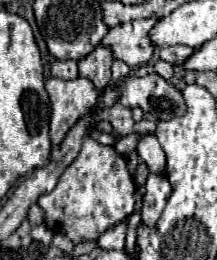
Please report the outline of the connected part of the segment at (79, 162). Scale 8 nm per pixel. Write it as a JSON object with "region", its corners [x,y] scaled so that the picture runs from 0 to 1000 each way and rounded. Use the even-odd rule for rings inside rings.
{"region":[[[396,515],[350,615],[295,654],[258,723],[175,762],[175,785],[212,823],[230,885],[304,900],[341,938],[442,923],[618,808],[618,708],[581,646],[581,608],[535,592],[525,562],[470,562]]]}

